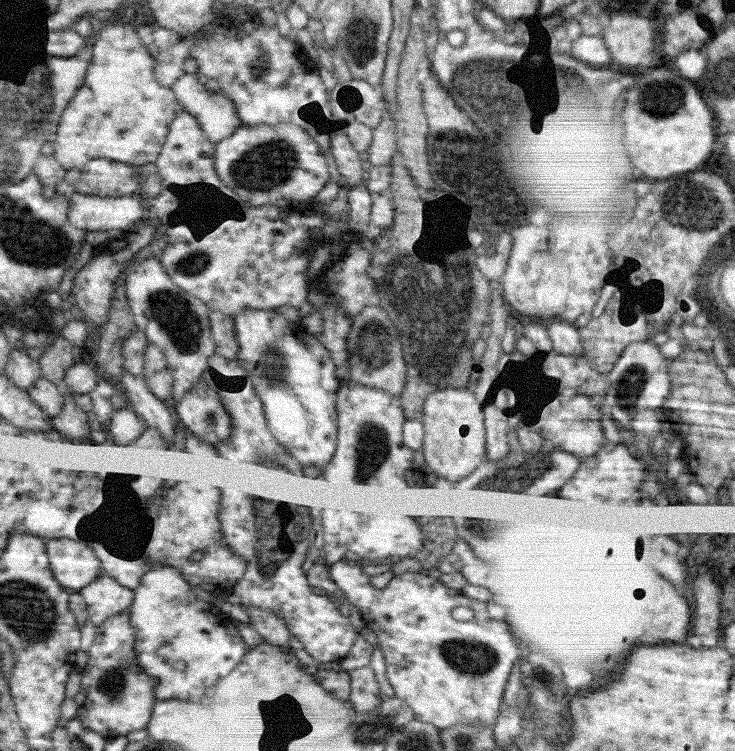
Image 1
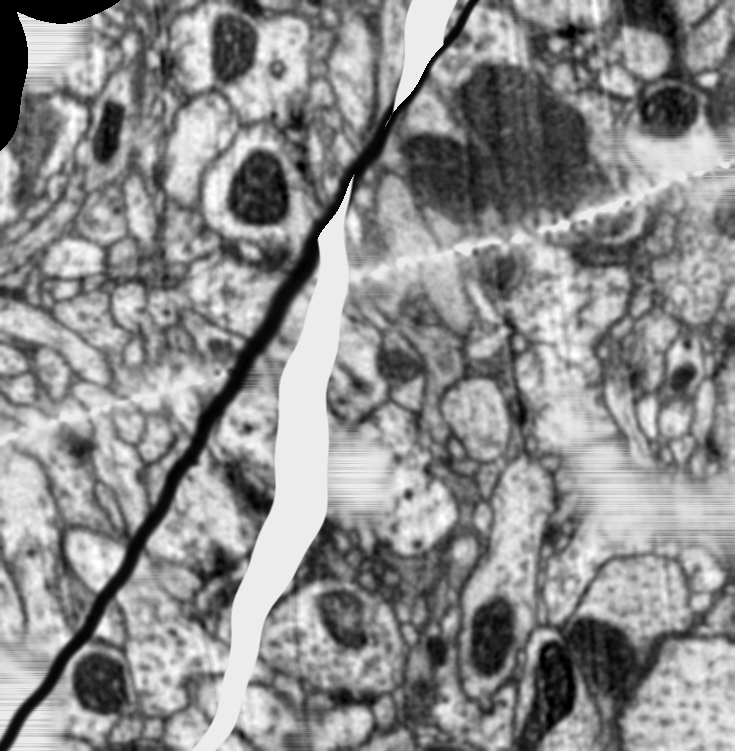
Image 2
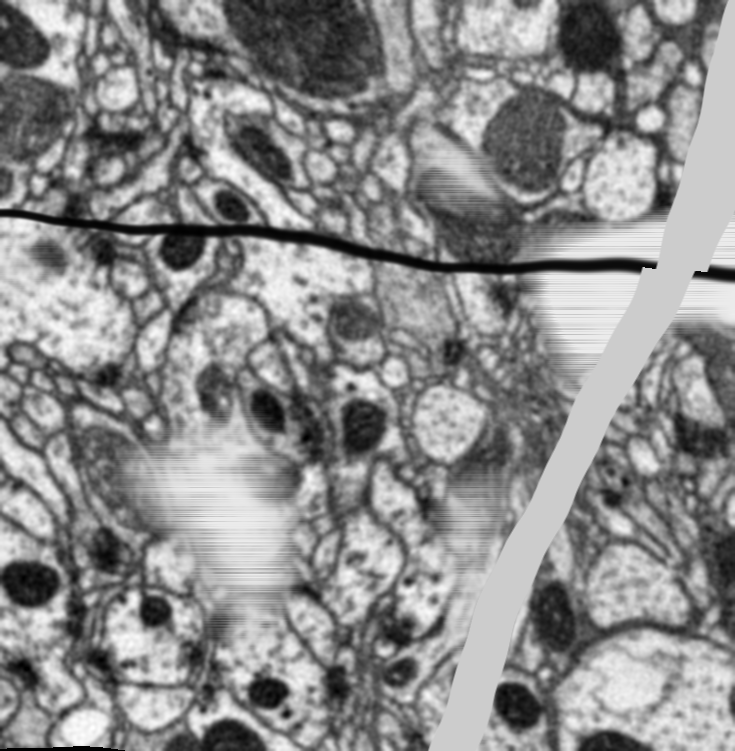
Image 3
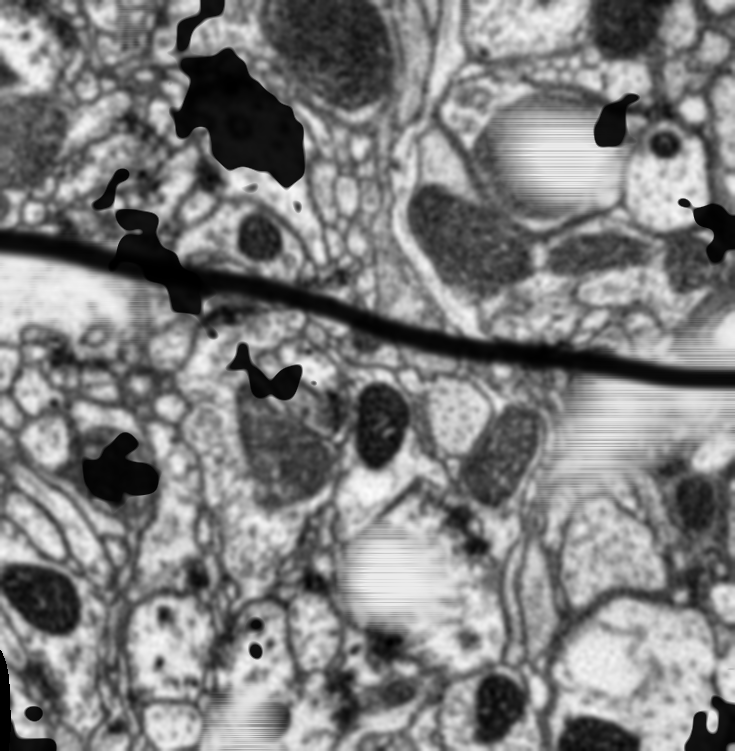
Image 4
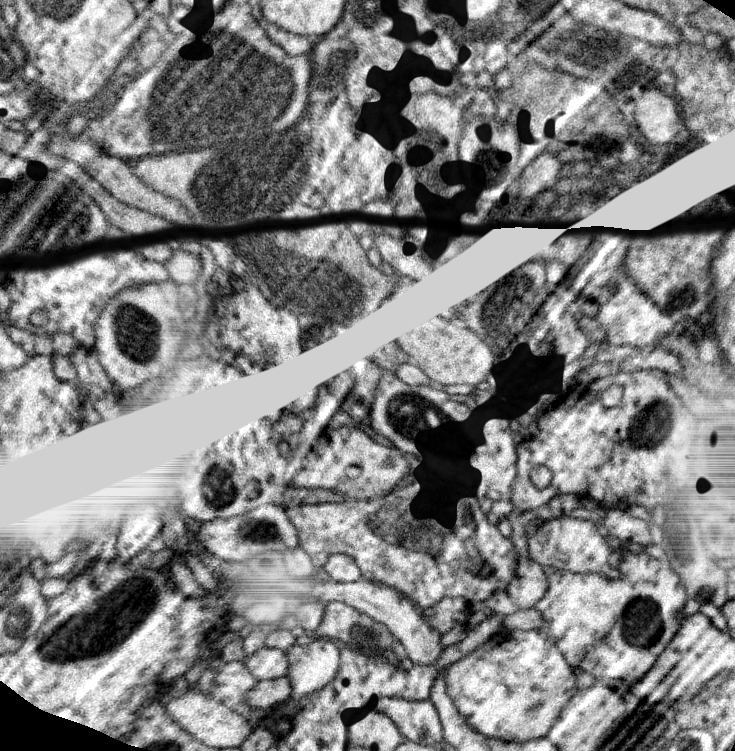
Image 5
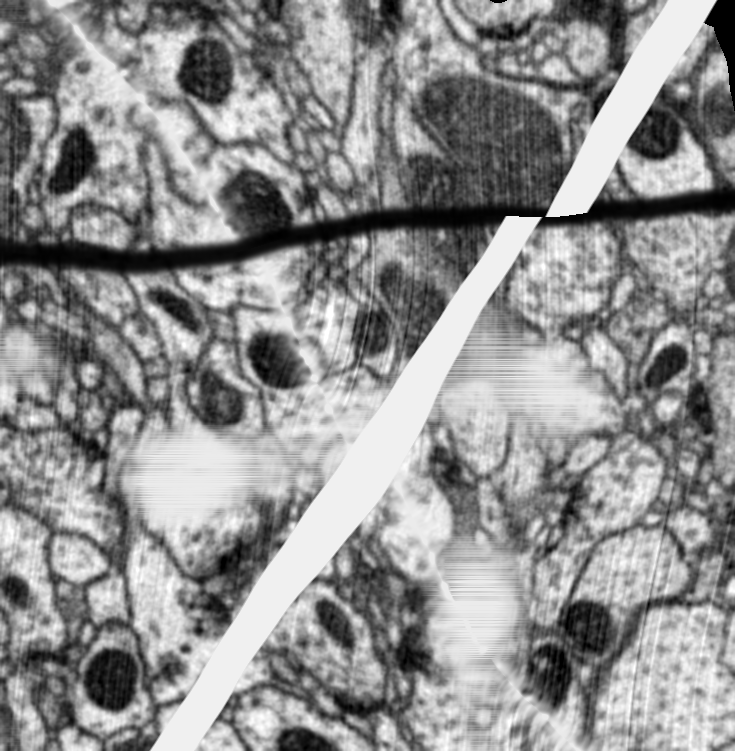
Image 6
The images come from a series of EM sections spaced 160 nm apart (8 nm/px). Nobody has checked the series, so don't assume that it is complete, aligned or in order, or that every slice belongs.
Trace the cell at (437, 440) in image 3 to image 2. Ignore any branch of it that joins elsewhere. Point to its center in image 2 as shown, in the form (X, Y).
(475, 412)

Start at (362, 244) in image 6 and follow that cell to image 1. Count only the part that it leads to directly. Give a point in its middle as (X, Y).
(360, 200)

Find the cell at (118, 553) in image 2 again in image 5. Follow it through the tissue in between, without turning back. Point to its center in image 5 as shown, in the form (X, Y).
(372, 727)

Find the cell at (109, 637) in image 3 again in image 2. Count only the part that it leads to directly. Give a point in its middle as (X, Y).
(164, 647)

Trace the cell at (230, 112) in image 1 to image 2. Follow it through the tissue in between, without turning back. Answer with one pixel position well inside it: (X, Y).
(204, 127)

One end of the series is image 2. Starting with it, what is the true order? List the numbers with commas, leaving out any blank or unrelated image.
2, 6, 1, 5, 4, 3

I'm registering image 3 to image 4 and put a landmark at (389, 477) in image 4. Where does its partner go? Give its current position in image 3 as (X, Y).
(370, 488)

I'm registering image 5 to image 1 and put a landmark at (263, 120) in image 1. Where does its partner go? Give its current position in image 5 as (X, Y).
(89, 302)

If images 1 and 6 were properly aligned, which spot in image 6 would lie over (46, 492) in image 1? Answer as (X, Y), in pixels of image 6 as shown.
(36, 477)

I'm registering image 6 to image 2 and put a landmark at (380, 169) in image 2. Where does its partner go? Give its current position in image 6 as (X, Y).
(387, 200)

